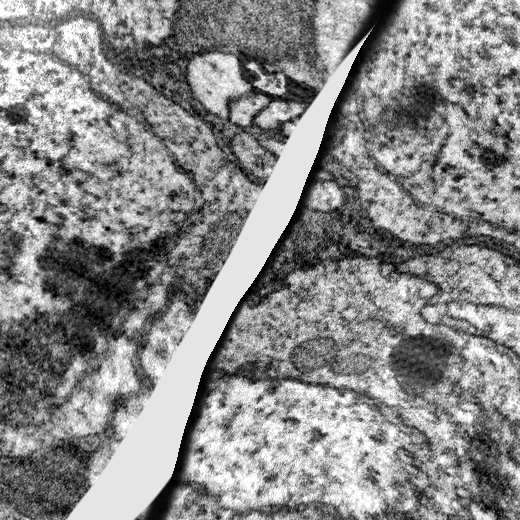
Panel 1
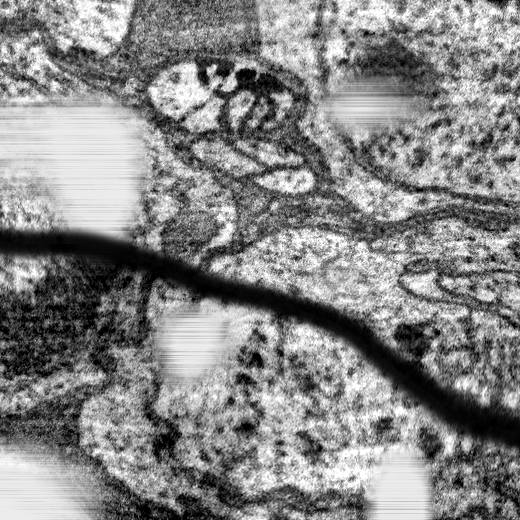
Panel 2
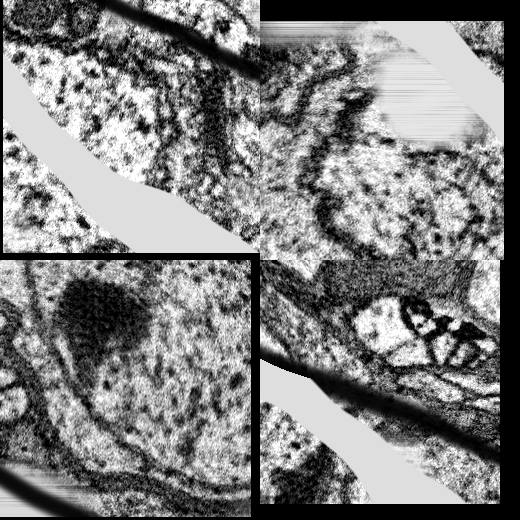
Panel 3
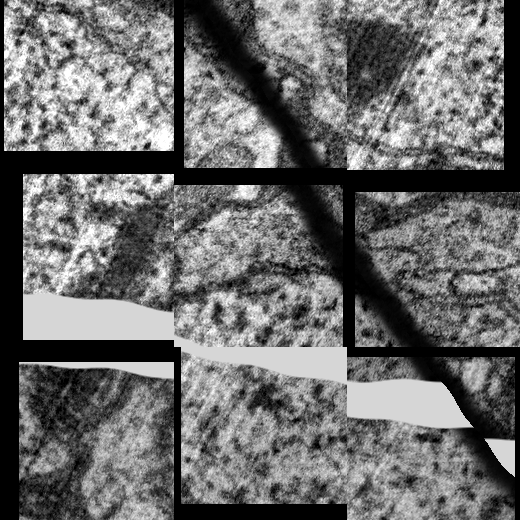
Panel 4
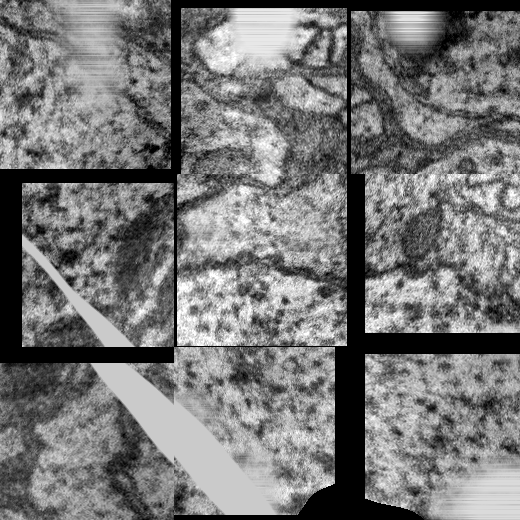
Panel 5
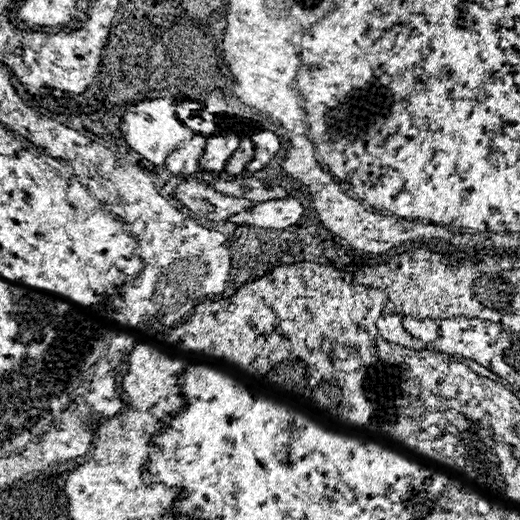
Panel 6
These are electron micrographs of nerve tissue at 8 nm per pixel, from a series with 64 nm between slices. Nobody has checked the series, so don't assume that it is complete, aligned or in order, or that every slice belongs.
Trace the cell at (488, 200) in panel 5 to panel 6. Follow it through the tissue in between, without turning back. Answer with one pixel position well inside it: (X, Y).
(390, 328)

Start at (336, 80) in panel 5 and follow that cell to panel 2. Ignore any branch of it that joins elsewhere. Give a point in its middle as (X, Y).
(270, 153)

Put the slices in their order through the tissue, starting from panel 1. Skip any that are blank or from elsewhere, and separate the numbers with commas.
1, 6, 2, 3, 4, 5

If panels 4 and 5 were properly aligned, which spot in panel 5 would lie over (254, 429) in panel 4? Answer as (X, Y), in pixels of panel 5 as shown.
(246, 404)

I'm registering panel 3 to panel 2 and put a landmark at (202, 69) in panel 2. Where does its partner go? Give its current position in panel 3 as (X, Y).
(402, 305)

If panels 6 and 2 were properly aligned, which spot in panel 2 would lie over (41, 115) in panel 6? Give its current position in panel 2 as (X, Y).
(67, 75)

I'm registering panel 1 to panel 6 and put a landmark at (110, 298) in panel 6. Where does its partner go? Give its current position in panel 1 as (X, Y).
(166, 238)

